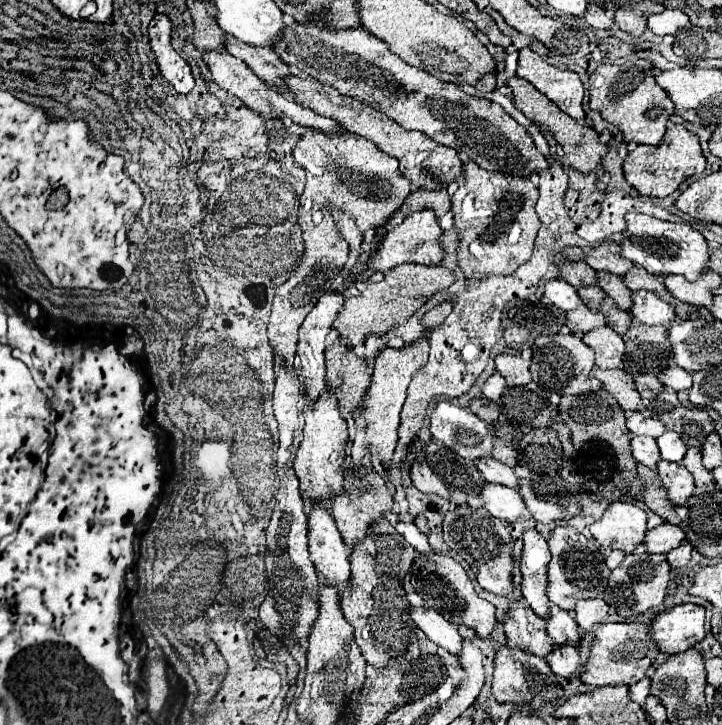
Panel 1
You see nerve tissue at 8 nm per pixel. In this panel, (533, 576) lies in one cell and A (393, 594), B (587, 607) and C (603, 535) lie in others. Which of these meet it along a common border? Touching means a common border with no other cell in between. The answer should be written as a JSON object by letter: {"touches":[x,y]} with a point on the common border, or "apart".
{"A":"apart","B":"apart","C":"apart"}

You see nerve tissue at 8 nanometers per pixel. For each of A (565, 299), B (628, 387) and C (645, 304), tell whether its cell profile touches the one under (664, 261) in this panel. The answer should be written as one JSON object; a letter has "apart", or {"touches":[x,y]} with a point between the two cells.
{"A":"apart","B":"apart","C":"apart"}

